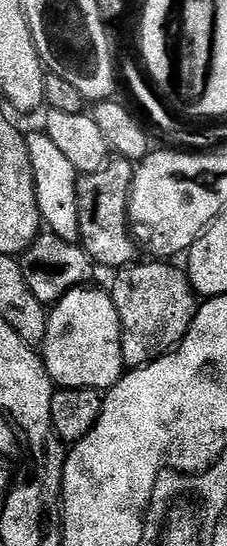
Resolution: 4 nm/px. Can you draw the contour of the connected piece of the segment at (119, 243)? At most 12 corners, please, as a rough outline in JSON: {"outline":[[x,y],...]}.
{"outline":[[133,162],[76,179],[79,244],[112,271],[137,260]]}

